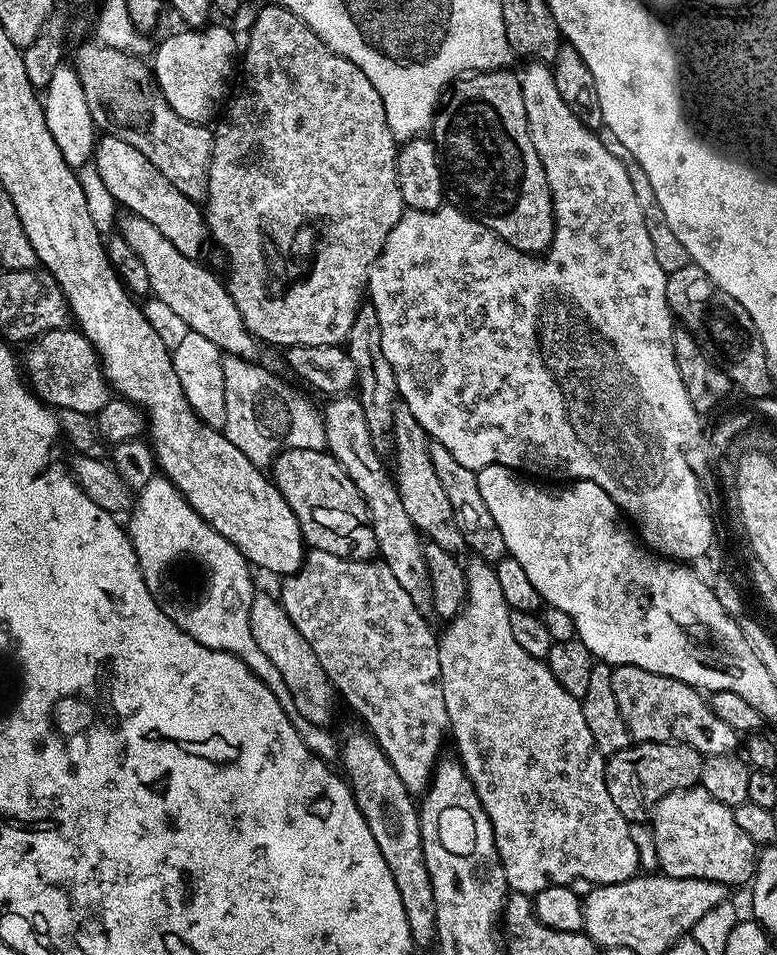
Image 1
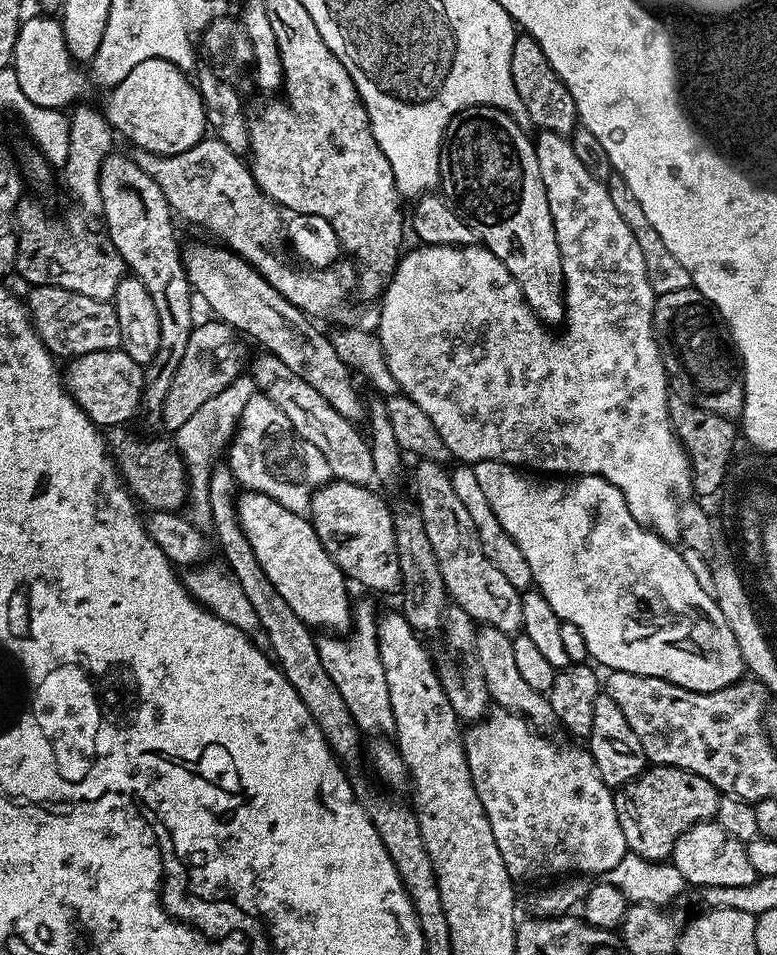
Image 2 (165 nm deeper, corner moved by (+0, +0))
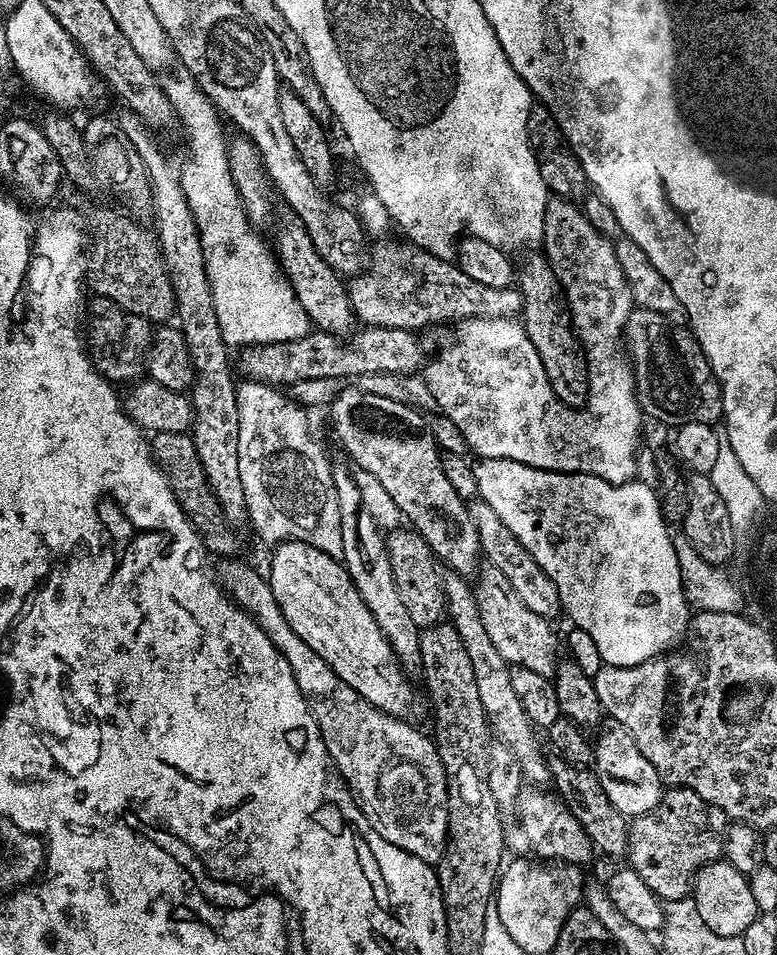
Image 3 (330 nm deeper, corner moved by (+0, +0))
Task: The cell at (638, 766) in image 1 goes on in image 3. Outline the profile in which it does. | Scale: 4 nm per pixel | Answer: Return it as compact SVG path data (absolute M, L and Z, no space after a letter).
M669 787L664 793L664 797L646 814L635 817L628 826L628 851L627 857L630 866L654 890L654 894L661 900L680 900L687 897L693 891L694 881L697 872L706 864L711 864L713 860L719 860L724 855L724 836L728 832L730 821L728 815L721 808L706 802L694 790L689 788Z

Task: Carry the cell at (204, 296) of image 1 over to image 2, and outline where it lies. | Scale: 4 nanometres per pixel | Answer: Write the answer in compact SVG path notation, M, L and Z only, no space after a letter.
M260 354L260 357L253 362L250 375L256 380L257 389L263 395L268 396L270 402L274 402L274 406L278 406L278 410L282 410L282 414L286 414L286 418L290 418L292 429L303 440L310 442L310 446L318 446L318 450L322 450L322 454L326 458L326 466L330 466L335 479L365 486L373 483L376 474L374 458L372 457L371 443L366 439L365 433L363 431L360 433L356 429L359 427L353 421L342 418L342 414L338 414L338 410L334 410L334 406L330 406L330 402L326 402L326 398L322 398L322 394L318 394L318 390L314 390L314 386L302 382L302 378L298 378L298 374L294 374L294 370L289 370L283 362L278 362L278 358L267 354Z

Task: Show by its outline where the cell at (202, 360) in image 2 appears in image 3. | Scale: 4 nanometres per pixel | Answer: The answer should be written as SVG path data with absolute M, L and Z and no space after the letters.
M365 325L349 337L350 346L346 346L333 334L312 330L296 341L245 347L239 353L238 370L249 381L273 386L287 386L314 378L346 380L348 376L357 378L366 374L414 374L426 360L424 346L417 336L411 329Z

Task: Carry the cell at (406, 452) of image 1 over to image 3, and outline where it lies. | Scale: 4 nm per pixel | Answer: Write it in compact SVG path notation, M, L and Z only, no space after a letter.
M489 567L487 571L479 577L480 585L477 583L474 591L482 622L485 623L486 631L489 632L494 647L498 649L498 654L506 658L509 666L526 666L526 670L534 670L534 674L555 677L558 657L561 655L559 652L562 652L561 637L560 640L556 637L549 620L534 614L534 610L530 610L530 606L526 606L526 602L518 598L514 586L506 582L506 574L493 567Z

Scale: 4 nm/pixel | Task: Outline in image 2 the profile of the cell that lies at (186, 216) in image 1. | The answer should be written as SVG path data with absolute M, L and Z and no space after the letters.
M192 244L189 248L187 245L182 252L184 269L189 282L192 283L192 291L199 299L201 296L208 303L211 315L228 324L237 333L245 332L246 335L253 336L264 347L261 349L267 355L278 358L278 362L283 362L289 370L294 370L294 374L298 374L302 382L314 386L314 390L318 390L318 394L322 394L322 398L326 398L326 402L330 402L330 406L334 406L334 410L338 410L342 418L353 422L363 421L366 416L365 401L352 385L353 373L343 364L341 358L338 358L329 337L315 328L317 325L313 317L307 316L305 312L298 310L298 306L294 306L282 294L278 294L278 290L274 290L274 286L270 286L270 282L266 282L266 278L262 278L262 274L258 274L254 266L250 266L242 257L237 256L231 248L218 247L220 248L215 248L212 244Z

